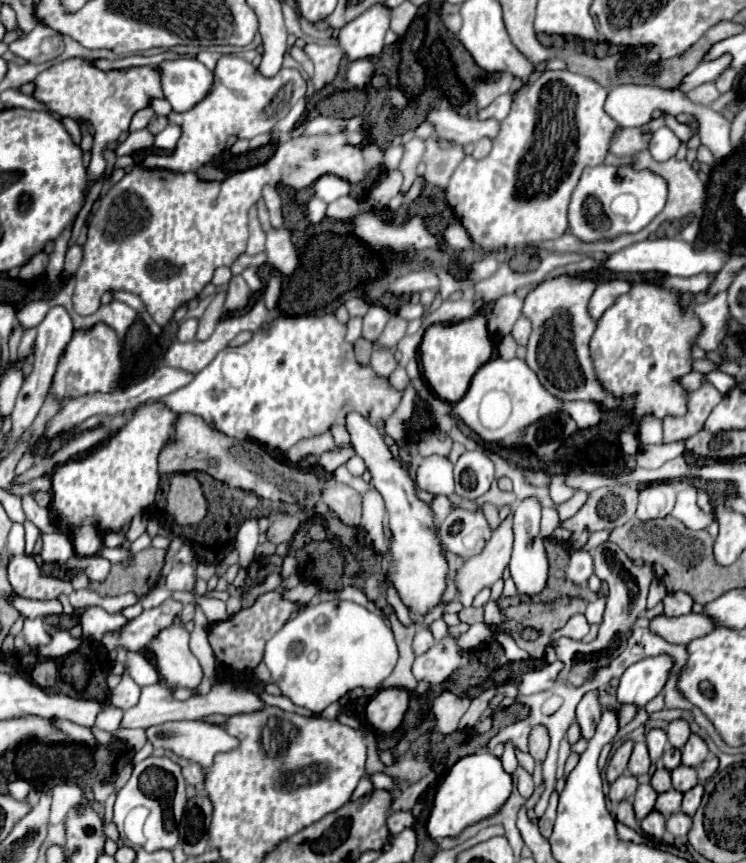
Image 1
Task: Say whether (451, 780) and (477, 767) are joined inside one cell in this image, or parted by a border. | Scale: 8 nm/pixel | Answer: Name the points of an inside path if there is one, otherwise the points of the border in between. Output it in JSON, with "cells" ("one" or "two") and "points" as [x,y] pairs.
{"cells":"one","points":[[461,766]]}

